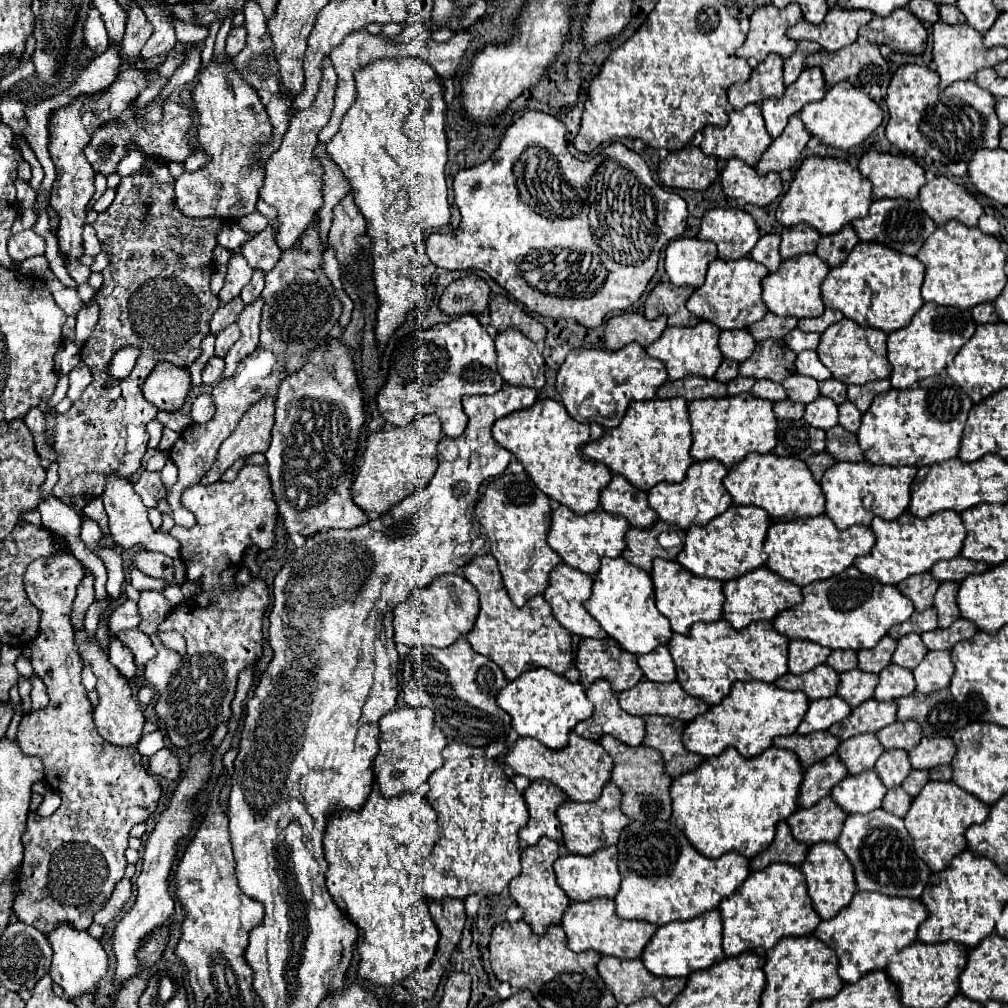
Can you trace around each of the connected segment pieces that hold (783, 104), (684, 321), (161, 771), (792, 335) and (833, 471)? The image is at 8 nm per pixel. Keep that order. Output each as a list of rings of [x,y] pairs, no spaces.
[[[806,67],[798,81],[786,87],[786,93],[780,99],[764,99],[762,103],[762,117],[766,121],[766,129],[772,137],[778,137],[788,119],[796,113],[800,113],[800,109],[806,103],[812,101],[820,101],[826,95],[826,83],[824,83],[824,75],[820,73],[820,69],[816,67]]]
[[[658,283],[646,299],[644,313],[646,319],[656,319],[658,315],[668,317],[668,325],[694,327],[700,319],[686,309],[686,301],[692,295],[692,287],[676,287],[672,283]]]
[[[160,749],[150,757],[150,771],[158,777],[174,781],[180,775],[180,761],[170,749]]]
[[[794,329],[784,337],[784,341],[792,351],[800,353],[800,351],[806,351],[806,349],[816,349],[818,343],[820,343],[820,335],[818,333],[804,333],[800,329]]]
[[[870,461],[836,463],[824,473],[820,481],[826,495],[826,515],[836,523],[838,529],[848,529],[852,525],[870,525],[874,517],[896,519],[910,505],[910,485],[916,477],[916,471],[916,467],[874,465]]]

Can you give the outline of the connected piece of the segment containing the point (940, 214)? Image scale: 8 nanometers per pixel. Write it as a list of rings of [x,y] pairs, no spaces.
[[[946,177],[928,181],[920,189],[918,199],[922,209],[934,219],[936,225],[944,225],[956,219],[968,227],[976,227],[980,215],[984,213],[982,205],[962,185]]]

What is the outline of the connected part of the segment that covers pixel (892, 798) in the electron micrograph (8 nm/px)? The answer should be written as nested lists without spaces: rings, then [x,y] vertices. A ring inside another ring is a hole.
[[[896,787],[896,789],[888,789],[884,801],[882,801],[882,807],[898,817],[904,817],[908,813],[912,805],[912,797],[902,789],[902,787]]]

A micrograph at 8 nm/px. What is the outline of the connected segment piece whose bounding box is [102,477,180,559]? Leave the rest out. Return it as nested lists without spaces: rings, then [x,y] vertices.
[[[108,477],[102,501],[104,501],[106,513],[110,517],[110,535],[112,535],[112,539],[114,539],[118,549],[126,551],[126,549],[132,549],[134,545],[142,545],[146,549],[166,553],[172,559],[180,557],[180,543],[170,533],[156,533],[152,529],[152,525],[148,521],[148,507],[142,505],[142,501],[136,495],[136,491],[134,491],[130,481],[126,481],[122,477]]]

